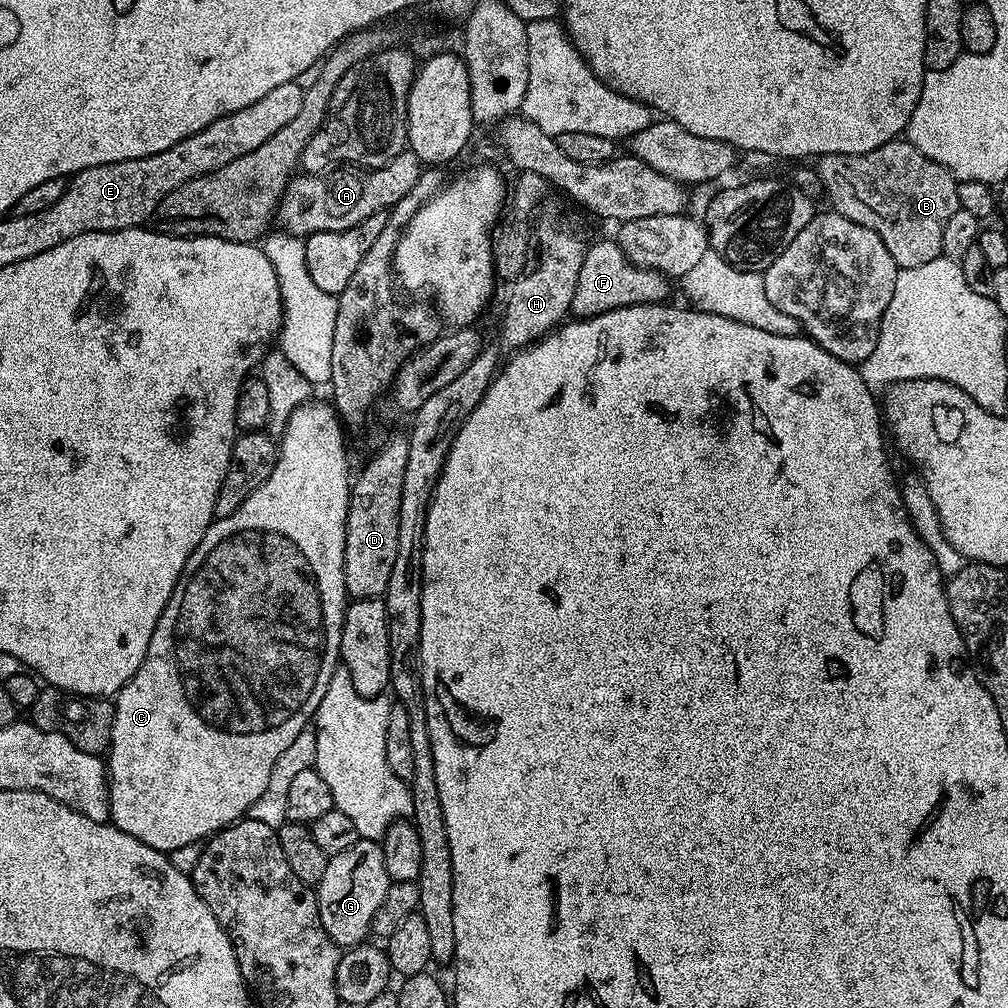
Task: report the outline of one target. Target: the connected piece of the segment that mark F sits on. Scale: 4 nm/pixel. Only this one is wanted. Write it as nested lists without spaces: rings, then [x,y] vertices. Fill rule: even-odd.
[[[615,239],[596,240],[587,245],[582,262],[582,271],[578,274],[578,286],[574,289],[574,302],[571,315],[576,318],[597,316],[610,310],[618,310],[626,306],[638,306],[639,304],[662,304],[669,299],[672,292],[673,281],[664,273],[653,268],[639,268],[636,263],[622,250],[622,246]]]

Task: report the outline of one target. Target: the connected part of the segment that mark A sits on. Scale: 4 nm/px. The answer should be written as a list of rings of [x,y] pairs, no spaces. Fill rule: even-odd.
[[[410,150],[400,152],[388,164],[371,170],[329,170],[323,174],[297,174],[286,186],[276,208],[279,227],[290,235],[307,238],[319,232],[353,228],[370,214],[391,210],[418,182],[422,162]]]

